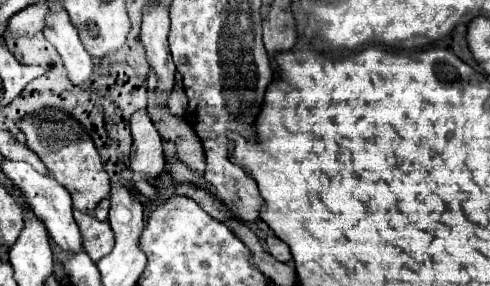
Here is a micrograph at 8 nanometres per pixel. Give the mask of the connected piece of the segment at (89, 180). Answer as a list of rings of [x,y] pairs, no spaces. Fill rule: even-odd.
[[[44,108],[40,112],[32,112],[22,120],[18,120],[18,128],[24,132],[28,148],[40,156],[40,160],[50,170],[52,178],[58,180],[70,192],[76,210],[92,214],[96,204],[108,198],[110,176],[102,166],[100,154],[86,128],[78,120],[74,120],[68,112],[56,108]]]

